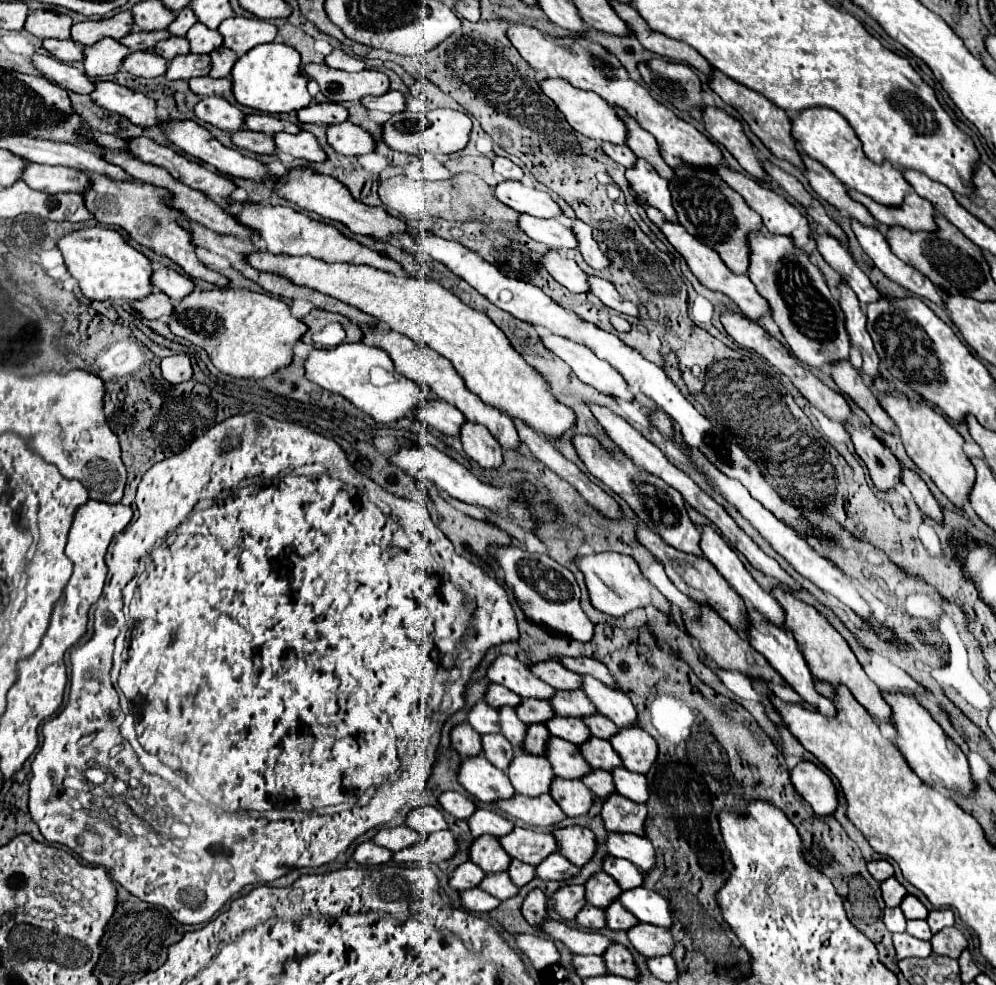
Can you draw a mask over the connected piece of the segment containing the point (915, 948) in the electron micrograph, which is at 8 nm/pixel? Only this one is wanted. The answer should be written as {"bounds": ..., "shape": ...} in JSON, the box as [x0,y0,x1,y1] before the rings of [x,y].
{"bounds":[894,934,932,960],"shape":[[[894,934],[894,946],[896,946],[896,956],[898,960],[904,960],[904,958],[928,958],[932,954],[932,946],[930,942],[924,942],[924,940],[918,940],[918,938],[912,938],[910,934]]]}

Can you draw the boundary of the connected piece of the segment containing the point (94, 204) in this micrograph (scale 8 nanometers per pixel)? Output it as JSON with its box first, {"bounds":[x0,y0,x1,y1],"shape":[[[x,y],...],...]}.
{"bounds":[84,174,228,286],"shape":[[[90,174],[88,176],[90,186],[88,186],[88,194],[84,194],[86,200],[86,208],[94,214],[94,218],[100,224],[106,226],[118,226],[122,230],[126,230],[130,234],[130,238],[134,238],[138,244],[168,256],[172,262],[176,262],[178,266],[184,268],[184,272],[190,278],[200,278],[206,282],[212,282],[216,286],[228,286],[228,278],[224,278],[222,274],[208,270],[196,256],[196,248],[192,248],[190,236],[184,228],[178,226],[178,218],[182,218],[182,214],[178,210],[172,210],[166,206],[166,198],[164,196],[164,188],[156,188],[156,186],[148,186],[146,182],[128,182],[128,180],[112,180],[106,174]]]}

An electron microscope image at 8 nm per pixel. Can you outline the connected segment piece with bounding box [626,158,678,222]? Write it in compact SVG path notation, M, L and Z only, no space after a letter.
M638 158L636 164L626 170L626 178L628 178L632 190L636 190L636 194L644 202L648 202L650 206L656 206L670 222L678 222L676 212L670 202L668 180L662 178L648 160Z

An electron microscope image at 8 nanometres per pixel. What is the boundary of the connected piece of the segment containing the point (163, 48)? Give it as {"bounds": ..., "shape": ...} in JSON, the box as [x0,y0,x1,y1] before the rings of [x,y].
{"bounds":[156,36,190,60],"shape":[[[172,36],[172,38],[164,40],[164,42],[158,42],[156,52],[158,52],[160,56],[164,56],[166,60],[172,60],[172,58],[178,56],[178,54],[188,54],[188,52],[190,52],[190,46],[188,46],[188,40],[186,40],[186,38]]]}

